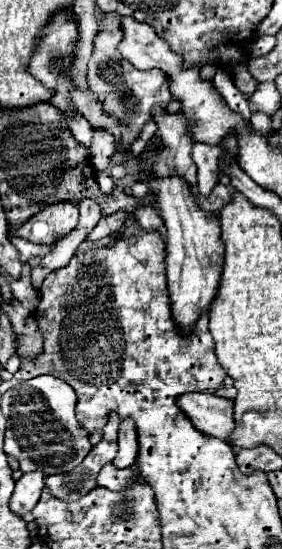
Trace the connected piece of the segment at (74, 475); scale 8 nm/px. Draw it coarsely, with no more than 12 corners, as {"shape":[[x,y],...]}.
{"shape":[[100,440],[76,470],[48,476],[58,500],[72,502],[96,486],[118,442]]}

